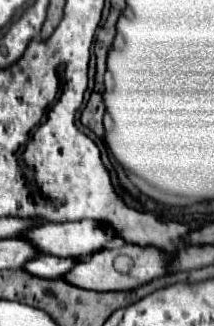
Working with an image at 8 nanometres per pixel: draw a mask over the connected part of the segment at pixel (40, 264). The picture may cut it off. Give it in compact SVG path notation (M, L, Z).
M41 253L41 255L37 255L37 259L33 259L25 265L25 271L33 273L37 277L45 277L45 279L59 279L59 277L65 277L65 273L69 269L73 269L73 265L77 265L77 261Z

